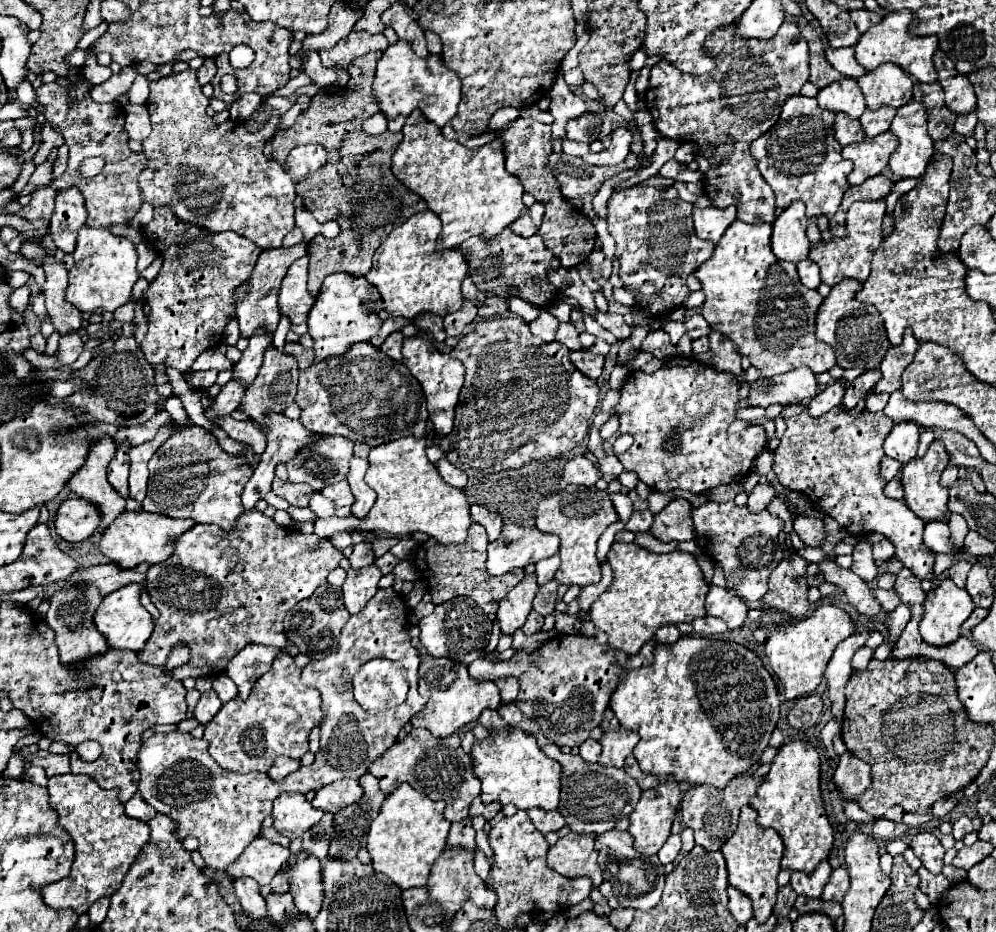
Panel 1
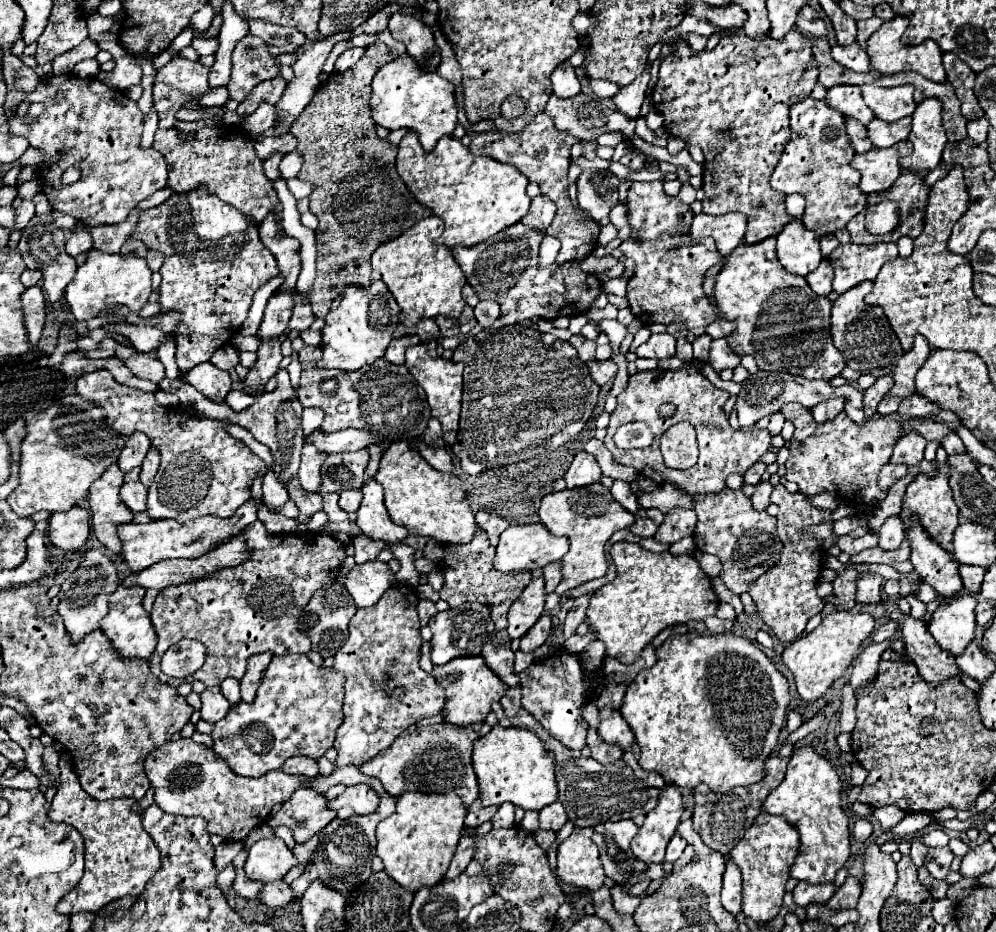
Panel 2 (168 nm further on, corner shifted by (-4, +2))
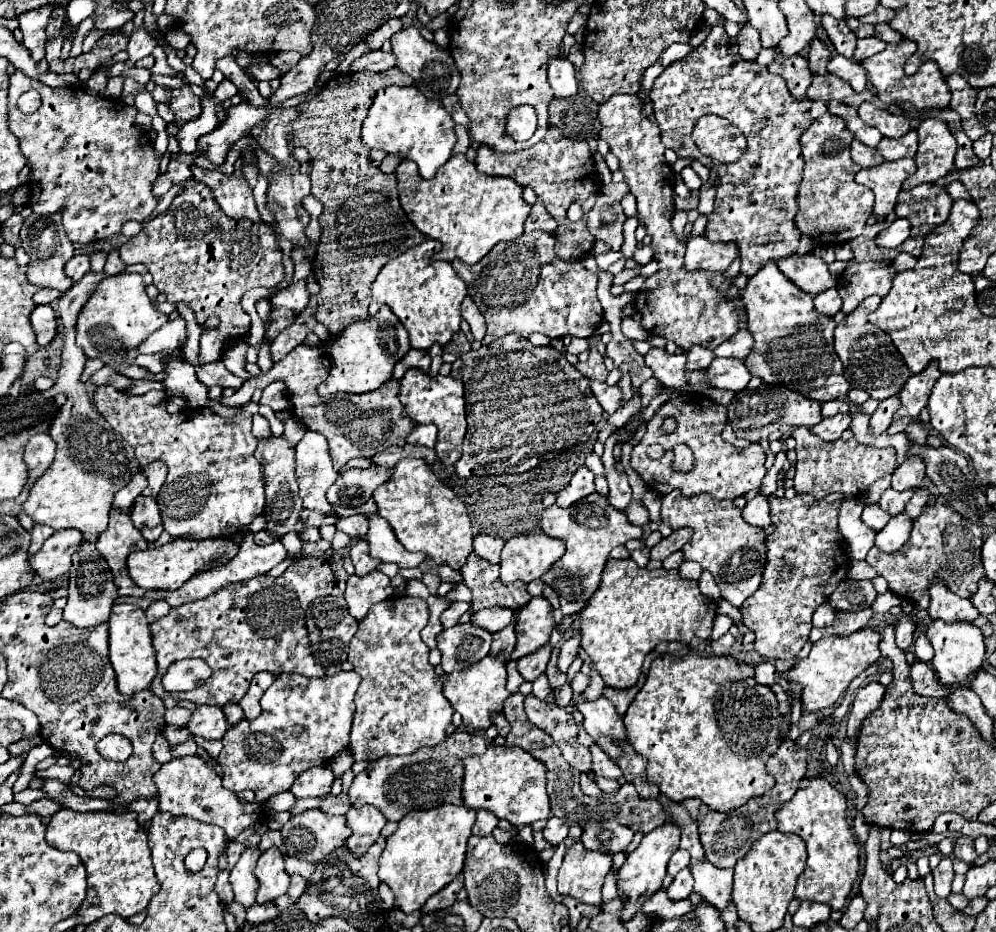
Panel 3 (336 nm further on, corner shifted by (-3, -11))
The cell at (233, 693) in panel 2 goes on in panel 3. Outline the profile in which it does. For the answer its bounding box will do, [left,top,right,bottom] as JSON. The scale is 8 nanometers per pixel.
[223,703,243,727]

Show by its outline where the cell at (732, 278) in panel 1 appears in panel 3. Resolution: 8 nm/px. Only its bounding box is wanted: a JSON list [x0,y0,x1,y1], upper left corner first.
[741,261,851,403]

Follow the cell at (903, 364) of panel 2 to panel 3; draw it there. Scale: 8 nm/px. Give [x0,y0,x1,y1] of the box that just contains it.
[895,361,941,419]

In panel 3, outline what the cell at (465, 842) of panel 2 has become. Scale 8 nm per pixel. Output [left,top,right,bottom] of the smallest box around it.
[421,875,463,915]

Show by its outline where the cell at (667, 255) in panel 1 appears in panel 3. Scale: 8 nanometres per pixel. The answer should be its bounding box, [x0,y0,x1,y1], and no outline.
[599,95,739,349]

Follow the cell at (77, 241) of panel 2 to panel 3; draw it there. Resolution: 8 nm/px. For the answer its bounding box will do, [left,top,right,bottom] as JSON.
[65,253,89,283]

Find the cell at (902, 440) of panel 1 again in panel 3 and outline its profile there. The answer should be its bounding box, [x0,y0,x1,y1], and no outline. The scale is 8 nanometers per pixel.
[893,457,925,491]

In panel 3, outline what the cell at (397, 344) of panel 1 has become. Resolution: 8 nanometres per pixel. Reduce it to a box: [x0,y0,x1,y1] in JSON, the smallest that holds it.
[393,349,431,381]

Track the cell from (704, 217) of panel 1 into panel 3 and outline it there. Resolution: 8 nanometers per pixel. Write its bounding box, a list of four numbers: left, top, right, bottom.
[685,235,739,271]

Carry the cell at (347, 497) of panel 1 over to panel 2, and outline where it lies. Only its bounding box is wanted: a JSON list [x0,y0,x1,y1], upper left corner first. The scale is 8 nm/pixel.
[340,490,362,512]

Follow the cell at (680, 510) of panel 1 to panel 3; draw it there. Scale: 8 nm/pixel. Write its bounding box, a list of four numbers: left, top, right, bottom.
[651,529,693,561]

